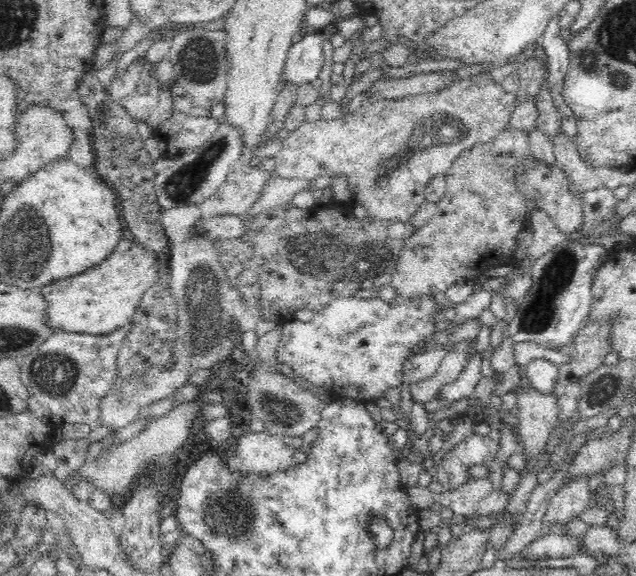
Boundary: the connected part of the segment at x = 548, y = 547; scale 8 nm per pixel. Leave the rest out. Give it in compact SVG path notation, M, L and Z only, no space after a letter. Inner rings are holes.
M548 534L533 538L520 553L526 560L544 560L575 557L582 550L583 539L568 535Z

